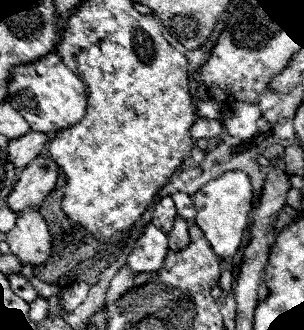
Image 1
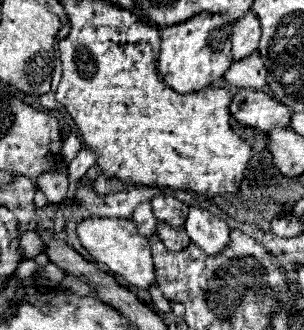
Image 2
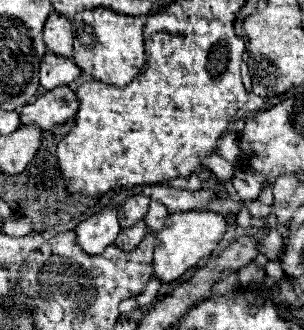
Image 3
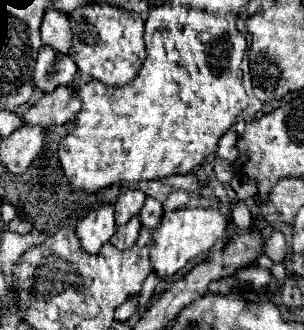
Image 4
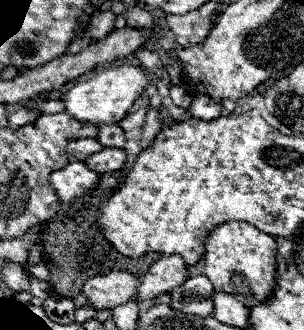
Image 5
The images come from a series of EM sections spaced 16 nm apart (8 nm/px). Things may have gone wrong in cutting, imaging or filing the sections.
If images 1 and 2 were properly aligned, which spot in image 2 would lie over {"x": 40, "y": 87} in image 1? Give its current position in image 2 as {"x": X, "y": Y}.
{"x": 196, "y": 41}

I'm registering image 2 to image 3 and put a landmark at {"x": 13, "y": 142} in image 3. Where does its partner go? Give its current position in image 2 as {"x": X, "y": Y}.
{"x": 294, "y": 143}

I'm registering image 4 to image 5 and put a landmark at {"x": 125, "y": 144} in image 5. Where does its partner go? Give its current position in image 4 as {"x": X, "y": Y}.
{"x": 151, "y": 196}

